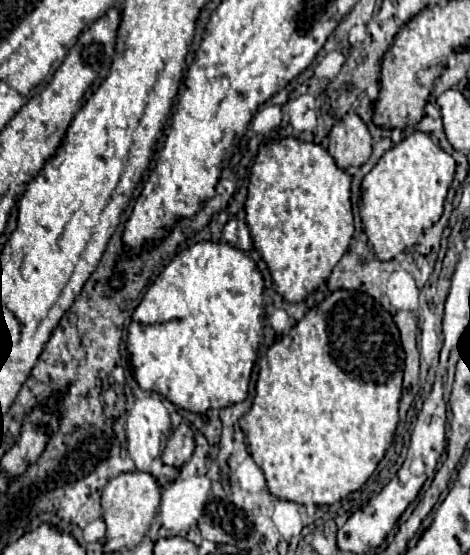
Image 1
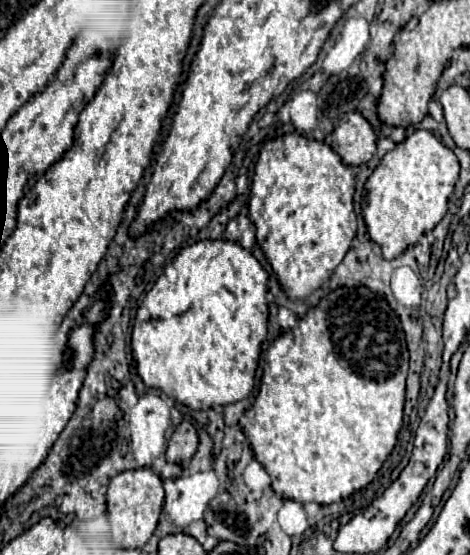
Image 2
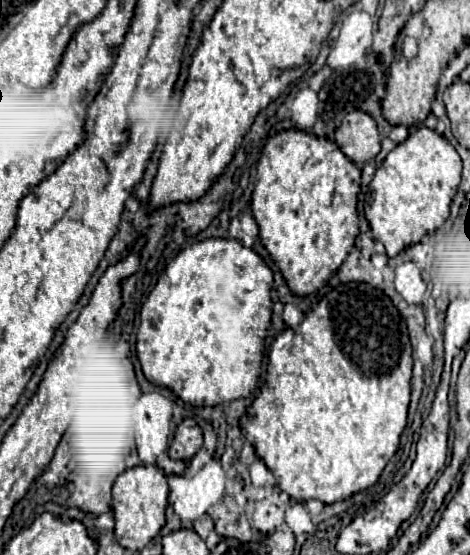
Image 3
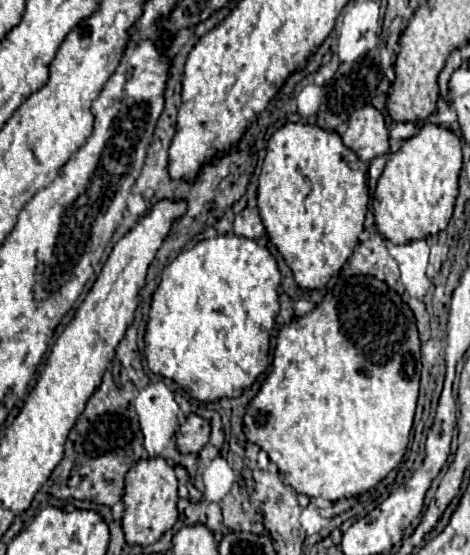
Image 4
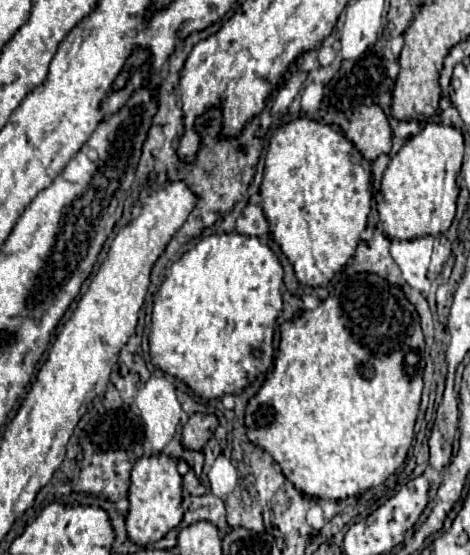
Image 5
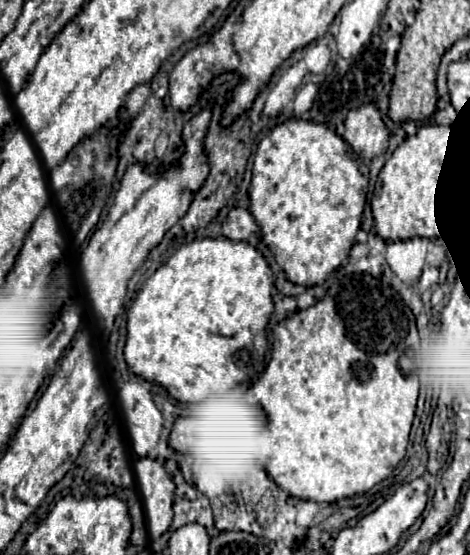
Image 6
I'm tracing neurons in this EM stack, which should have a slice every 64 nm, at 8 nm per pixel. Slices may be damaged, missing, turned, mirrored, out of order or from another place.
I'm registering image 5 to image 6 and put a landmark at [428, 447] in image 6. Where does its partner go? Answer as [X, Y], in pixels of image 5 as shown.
[434, 445]

